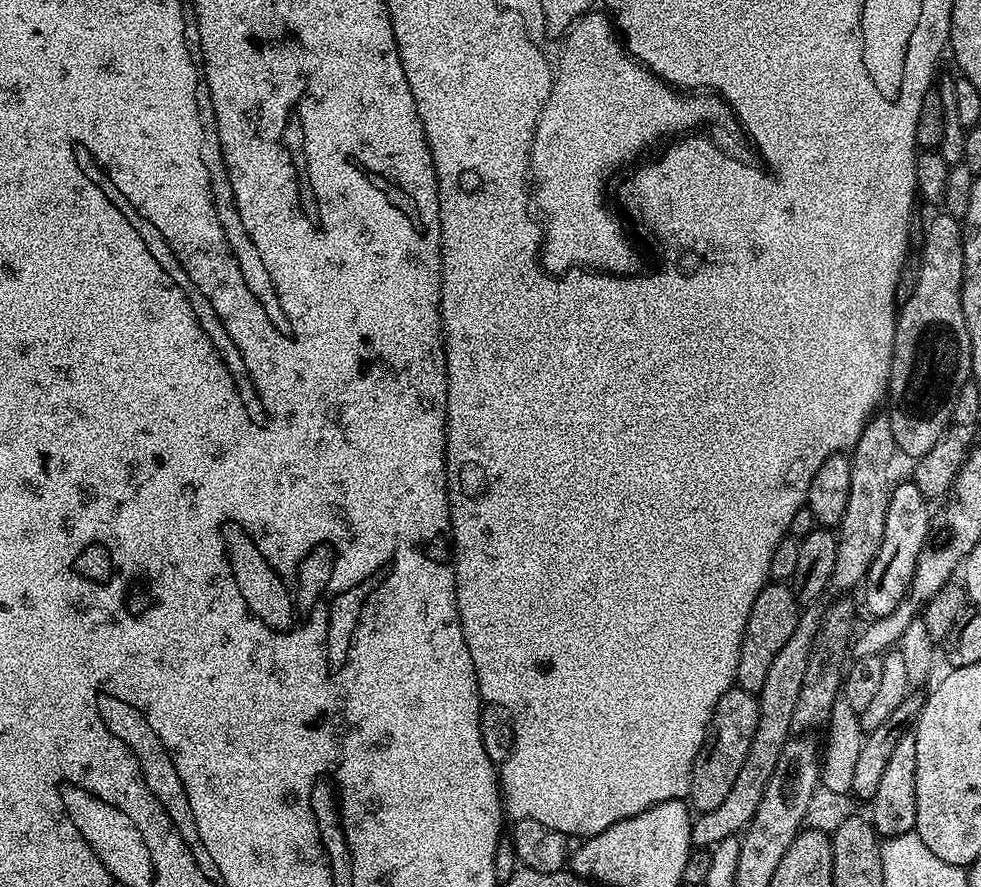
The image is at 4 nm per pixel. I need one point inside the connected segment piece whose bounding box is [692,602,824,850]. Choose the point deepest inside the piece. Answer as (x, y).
(779, 694)

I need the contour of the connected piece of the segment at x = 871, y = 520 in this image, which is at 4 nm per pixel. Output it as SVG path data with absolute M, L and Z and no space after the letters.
M876 414L862 430L856 447L851 449L850 499L846 501L846 514L836 532L838 558L834 558L834 570L828 579L829 589L836 594L848 594L852 587L859 585L867 574L869 566L882 546L882 534L886 534L886 510L894 487L892 463L898 457L894 442L894 430L890 430L887 415Z

